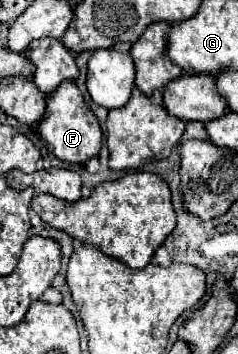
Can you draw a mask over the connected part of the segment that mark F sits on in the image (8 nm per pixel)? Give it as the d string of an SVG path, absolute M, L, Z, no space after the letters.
M63 81L51 95L45 97L45 101L47 107L39 123L39 135L43 137L51 153L55 153L55 157L61 161L71 161L71 163L85 163L87 159L95 157L101 149L103 131L99 127L97 117L87 107L77 85L73 81Z

